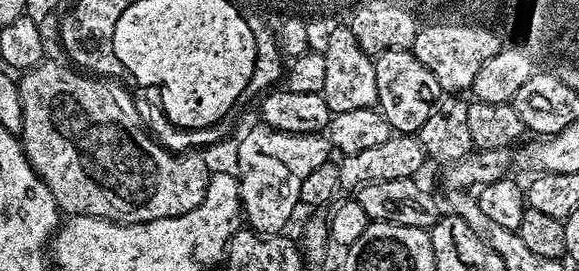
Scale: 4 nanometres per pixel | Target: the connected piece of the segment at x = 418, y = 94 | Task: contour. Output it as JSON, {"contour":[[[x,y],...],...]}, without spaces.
{"contour":[[[411,49],[406,51],[387,51],[375,56],[376,76],[378,77],[378,110],[396,133],[419,133],[422,125],[434,113],[434,109],[445,98],[444,86],[418,59]]]}

